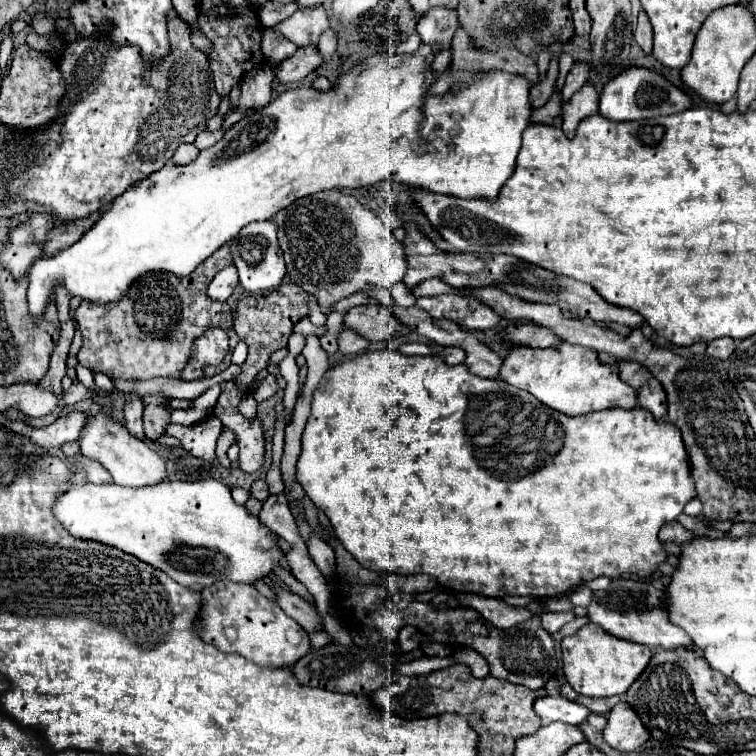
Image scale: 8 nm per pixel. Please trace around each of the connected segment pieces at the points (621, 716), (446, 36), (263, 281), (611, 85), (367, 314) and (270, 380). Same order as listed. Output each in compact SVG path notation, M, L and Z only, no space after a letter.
M620 702L608 716L604 740L618 752L634 752L634 748L640 748L648 740L648 732L640 724L636 712L632 712L628 704Z
M430 8L420 20L416 32L420 34L424 44L434 44L438 48L436 58L432 62L432 68L436 74L442 74L452 58L450 46L452 46L452 36L458 28L458 14L456 10L446 10L446 8Z
M266 220L266 222L254 222L242 228L242 232L230 242L230 252L234 258L234 264L238 268L240 276L240 286L250 292L250 294L266 294L276 290L282 284L282 278L286 274L284 268L284 258L282 250L278 246L276 238L276 224Z
M628 68L610 80L600 96L600 114L614 122L630 122L630 120L644 120L652 116L668 116L678 114L690 108L692 100L680 88L672 86L664 76L646 70L646 68Z
M380 304L354 306L344 314L344 326L366 340L388 340L394 334L410 332L392 316L392 312L386 306Z
M268 374L254 390L253 397L257 402L262 402L265 396L274 396L278 389L277 378Z

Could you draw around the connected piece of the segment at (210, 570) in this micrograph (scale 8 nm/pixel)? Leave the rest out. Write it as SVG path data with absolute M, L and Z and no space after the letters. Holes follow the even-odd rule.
M196 480L196 482L160 482L146 488L128 488L118 484L72 484L68 492L60 494L58 500L52 506L54 518L70 532L70 536L78 540L94 540L112 548L118 548L126 554L136 556L138 560L166 572L172 580L176 580L180 586L190 586L194 590L200 590L204 586L214 584L214 580L230 580L230 582L246 582L252 584L258 578L266 578L272 572L274 564L282 564L288 568L288 562L280 550L272 550L276 546L276 534L268 532L266 526L258 522L256 516L250 516L244 506L234 504L230 496L230 488L224 486L218 480ZM178 546L190 546L190 548L204 548L204 556L200 558L200 566L196 566L190 572L174 570L166 554L172 552Z

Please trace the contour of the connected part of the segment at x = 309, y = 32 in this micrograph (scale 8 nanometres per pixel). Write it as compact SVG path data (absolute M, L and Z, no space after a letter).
M322 6L296 10L288 20L282 20L276 26L278 26L278 32L282 32L282 36L294 42L298 48L316 46L322 32L330 28L326 10Z

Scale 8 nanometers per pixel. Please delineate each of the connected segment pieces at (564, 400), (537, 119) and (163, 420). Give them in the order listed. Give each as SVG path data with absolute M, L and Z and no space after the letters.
M562 342L558 348L528 348L528 346L514 346L504 364L502 364L502 380L508 384L528 390L536 396L542 404L566 414L566 416L580 416L592 410L604 408L636 408L636 392L620 380L618 364L602 364L598 354L584 346L574 346Z
M552 94L552 98L542 106L532 110L530 124L550 124L550 126L560 126L560 114L562 114L562 98L560 94Z
M144 396L144 434L150 440L158 438L168 424L170 412L164 410L164 400L166 396Z

